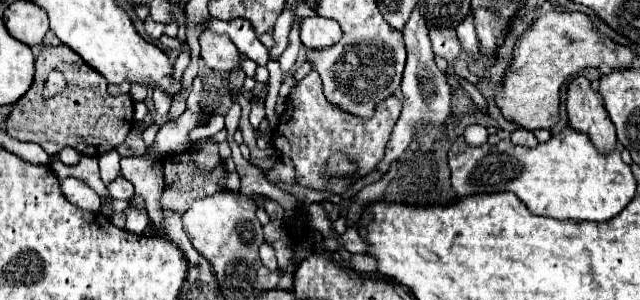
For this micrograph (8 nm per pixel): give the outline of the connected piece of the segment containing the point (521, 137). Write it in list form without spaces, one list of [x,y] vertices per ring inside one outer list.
[[[517,128],[511,134],[511,142],[519,144],[519,146],[527,146],[527,148],[535,148],[539,144],[537,138],[535,138],[535,134],[531,130],[525,130],[525,128]]]

